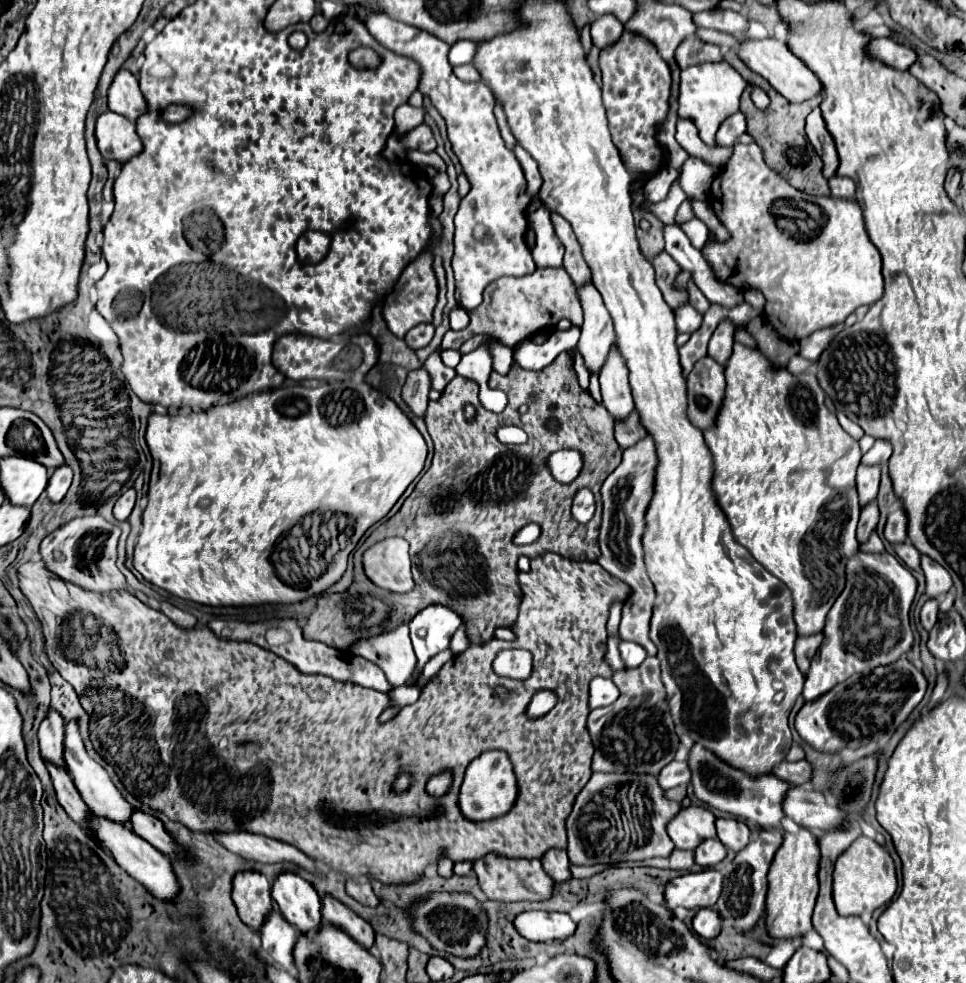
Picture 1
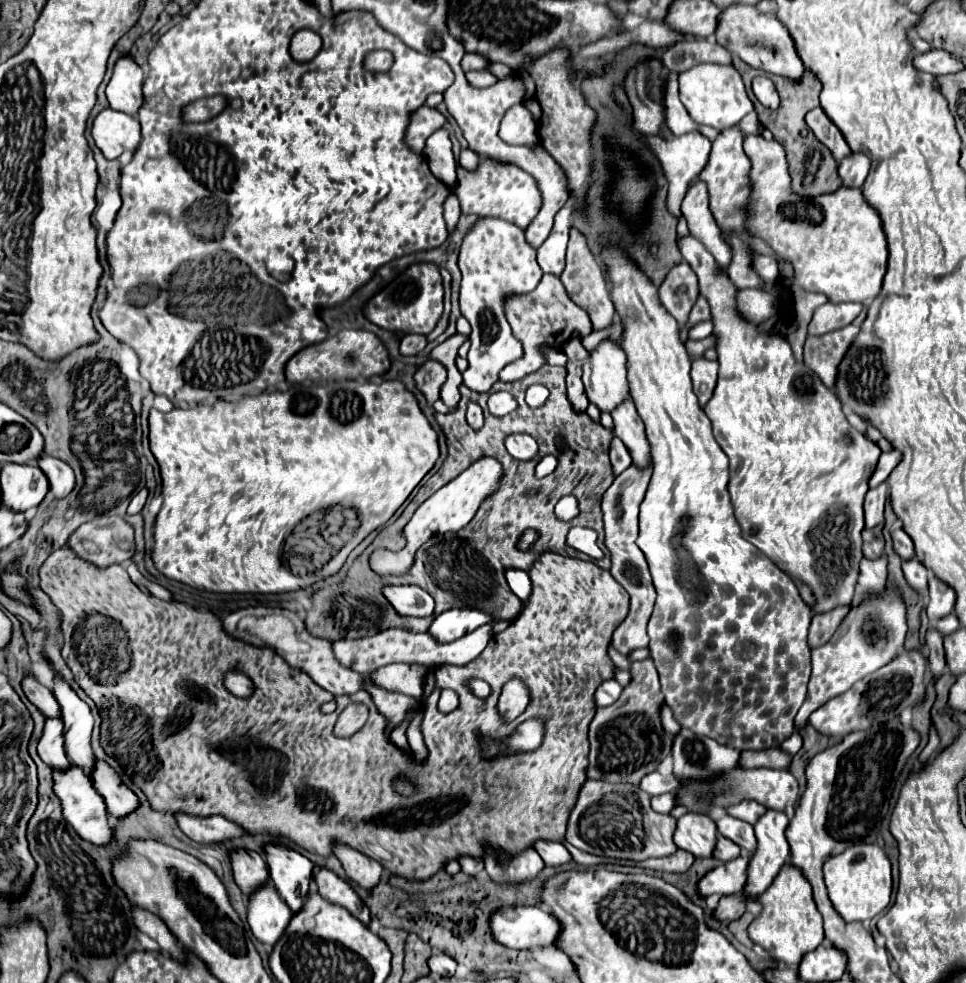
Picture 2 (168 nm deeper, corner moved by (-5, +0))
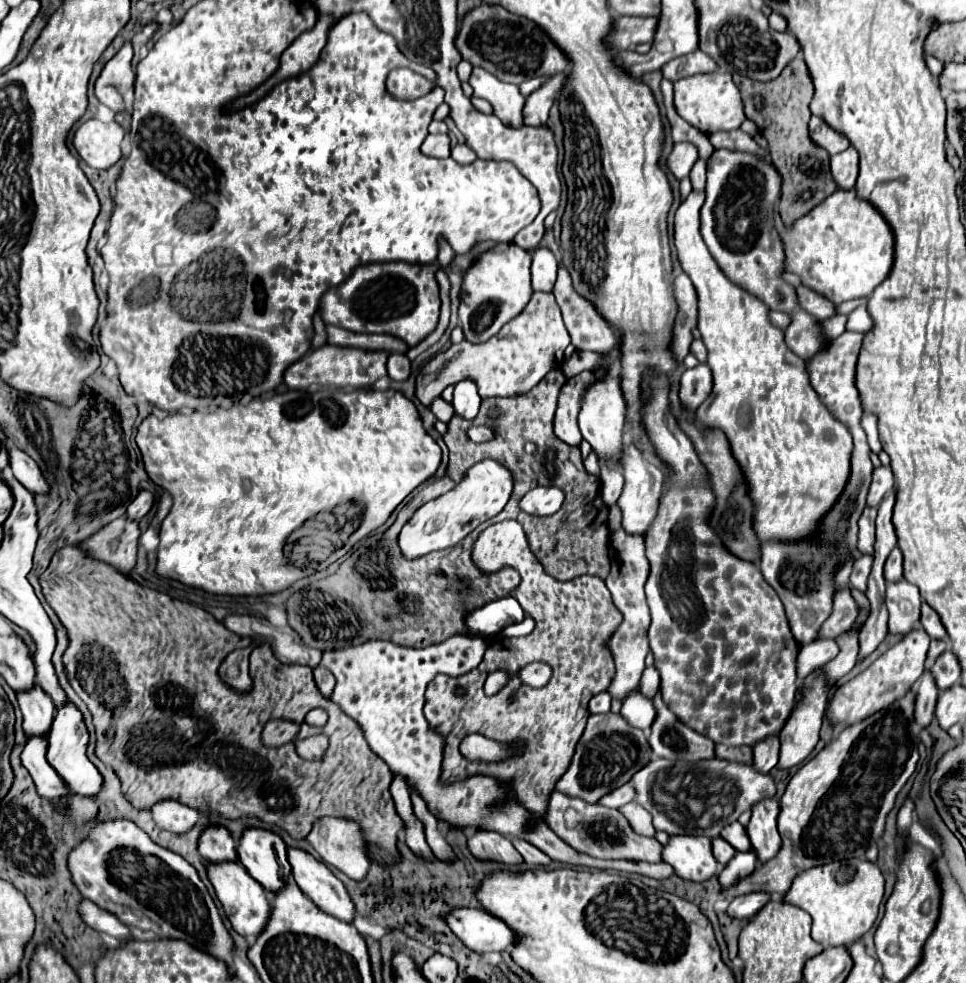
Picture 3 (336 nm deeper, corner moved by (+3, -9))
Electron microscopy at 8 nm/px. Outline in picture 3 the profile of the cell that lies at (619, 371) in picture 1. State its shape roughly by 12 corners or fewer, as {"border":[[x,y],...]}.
{"border":[[630,443],[618,499],[628,533],[656,517],[664,471]]}

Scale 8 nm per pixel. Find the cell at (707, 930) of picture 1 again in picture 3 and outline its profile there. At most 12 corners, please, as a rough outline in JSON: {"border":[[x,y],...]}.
{"border":[[768,893],[734,897],[728,907],[732,919],[750,919],[766,903]]}

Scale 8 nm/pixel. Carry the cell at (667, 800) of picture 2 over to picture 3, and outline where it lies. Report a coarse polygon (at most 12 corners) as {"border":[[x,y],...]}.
{"border":[[636,801],[620,811],[640,835],[656,835],[652,815]]}

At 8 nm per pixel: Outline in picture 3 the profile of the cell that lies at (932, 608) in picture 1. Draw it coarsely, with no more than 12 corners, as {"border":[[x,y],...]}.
{"border":[[924,671],[916,693],[914,717],[928,727],[938,699],[936,681]]}

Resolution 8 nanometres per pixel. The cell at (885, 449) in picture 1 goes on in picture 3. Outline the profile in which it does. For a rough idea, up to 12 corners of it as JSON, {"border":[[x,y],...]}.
{"border":[[876,467],[868,489],[868,505],[876,507],[894,487],[890,467]]}

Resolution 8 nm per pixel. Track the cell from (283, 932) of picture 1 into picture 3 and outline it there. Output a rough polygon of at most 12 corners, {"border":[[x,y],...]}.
{"border":[[240,863],[208,877],[236,933],[254,943],[272,911]]}

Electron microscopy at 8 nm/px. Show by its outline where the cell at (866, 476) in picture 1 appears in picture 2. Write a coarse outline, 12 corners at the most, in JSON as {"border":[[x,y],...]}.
{"border":[[888,484],[868,490],[864,500],[866,528],[884,522]]}

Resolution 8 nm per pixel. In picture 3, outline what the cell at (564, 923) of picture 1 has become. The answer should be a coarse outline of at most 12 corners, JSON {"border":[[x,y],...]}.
{"border":[[478,907],[456,909],[446,921],[476,953],[502,953],[520,935]]}

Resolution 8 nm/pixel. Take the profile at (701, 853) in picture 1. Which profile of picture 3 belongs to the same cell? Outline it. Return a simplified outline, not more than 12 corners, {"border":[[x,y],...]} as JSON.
{"border":[[722,837],[712,839],[712,853],[726,865],[736,849]]}

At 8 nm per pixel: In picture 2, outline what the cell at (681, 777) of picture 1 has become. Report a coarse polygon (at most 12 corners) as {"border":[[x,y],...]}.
{"border":[[650,772],[638,786],[650,796],[676,792],[678,778]]}

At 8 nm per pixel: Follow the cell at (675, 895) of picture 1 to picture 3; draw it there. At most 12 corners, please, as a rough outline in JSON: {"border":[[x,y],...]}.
{"border":[[754,851],[736,853],[718,875],[724,889],[756,869]]}

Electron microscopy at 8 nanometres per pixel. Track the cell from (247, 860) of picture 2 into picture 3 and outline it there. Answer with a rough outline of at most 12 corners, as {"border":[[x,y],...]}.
{"border":[[206,829],[198,851],[208,863],[238,861],[230,833]]}

